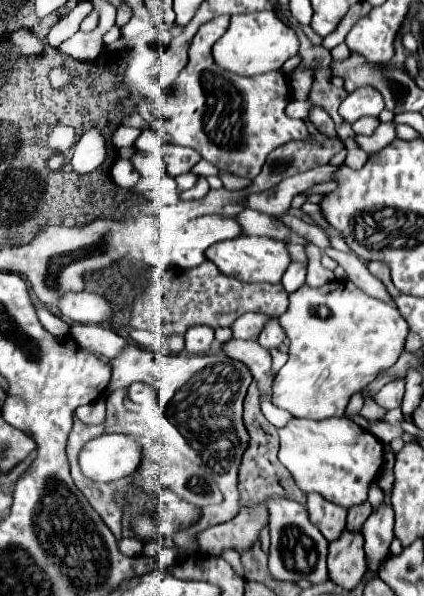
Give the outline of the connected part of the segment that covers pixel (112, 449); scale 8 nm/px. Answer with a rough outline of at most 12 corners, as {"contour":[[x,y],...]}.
{"contour":[[102,434],[78,456],[92,482],[136,472],[142,450],[128,434]]}

